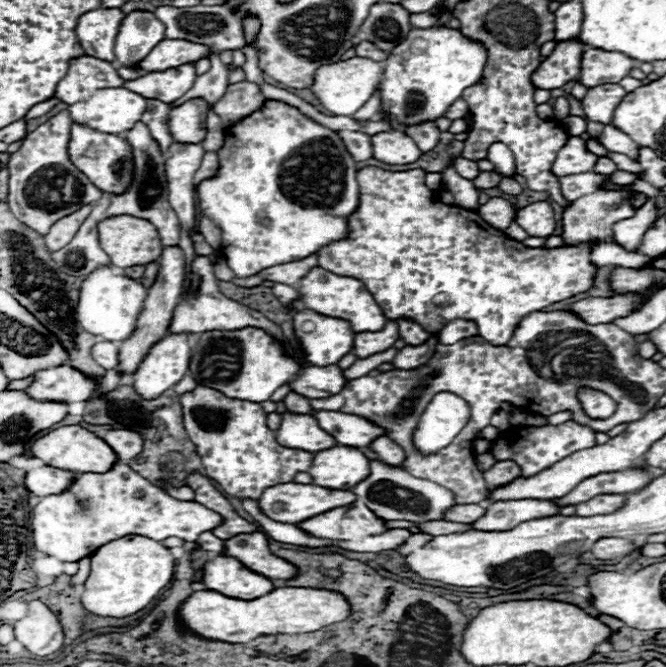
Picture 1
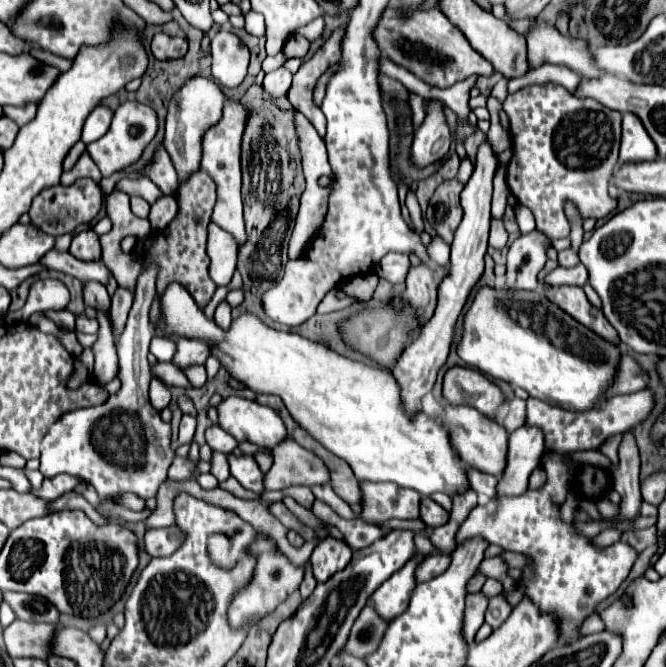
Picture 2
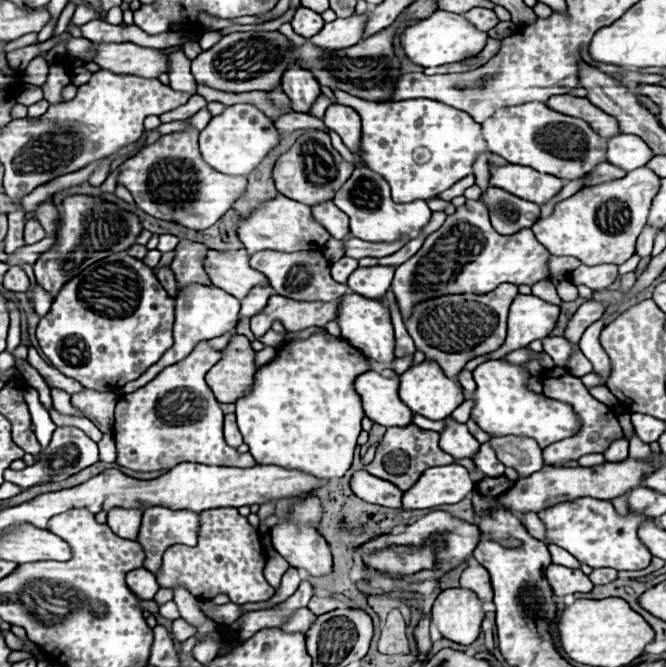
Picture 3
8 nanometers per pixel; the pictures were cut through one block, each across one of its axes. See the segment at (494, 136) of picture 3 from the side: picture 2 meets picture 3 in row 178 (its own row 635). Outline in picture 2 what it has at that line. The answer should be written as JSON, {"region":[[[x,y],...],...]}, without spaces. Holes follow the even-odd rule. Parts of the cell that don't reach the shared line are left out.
{"region":[[[544,486],[536,492],[526,490],[522,496],[490,500],[484,506],[472,508],[458,530],[458,544],[478,534],[490,544],[522,552],[532,560],[532,568],[522,574],[526,596],[532,598],[542,612],[554,612],[558,616],[562,630],[560,644],[578,638],[578,628],[584,618],[588,618],[604,598],[618,590],[638,558],[638,552],[622,542],[604,550],[594,548],[590,538],[580,536],[572,524],[560,520],[560,510],[550,502]]]}

